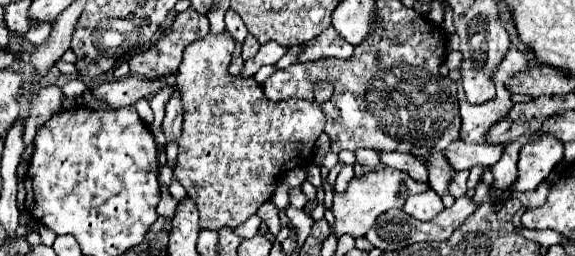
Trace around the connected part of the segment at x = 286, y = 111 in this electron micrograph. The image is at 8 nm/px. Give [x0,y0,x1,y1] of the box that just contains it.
[173,31,325,231]

